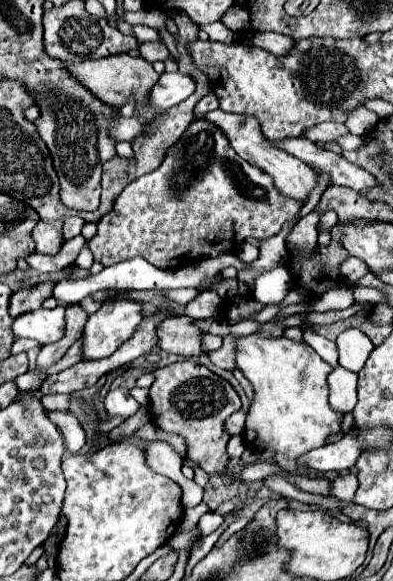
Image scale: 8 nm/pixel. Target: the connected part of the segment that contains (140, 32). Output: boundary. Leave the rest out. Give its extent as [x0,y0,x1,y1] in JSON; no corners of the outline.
[133,26,163,42]

